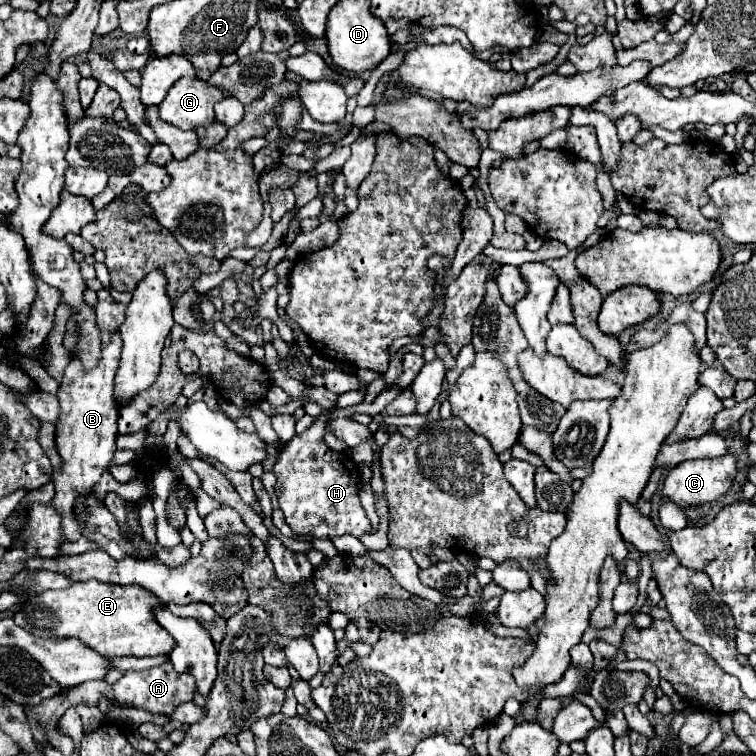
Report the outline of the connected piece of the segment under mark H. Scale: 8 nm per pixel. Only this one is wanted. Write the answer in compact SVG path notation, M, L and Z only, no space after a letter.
M323 410L313 424L303 432L303 434L295 434L293 440L283 448L283 452L279 454L273 472L277 476L277 484L279 488L279 506L285 514L285 522L291 526L291 530L295 534L311 534L315 538L333 538L333 536L343 536L343 534L365 534L365 530L369 530L369 520L365 516L365 510L361 506L359 500L359 470L357 464L353 462L353 458L347 452L333 452L323 436L325 436L325 426L329 422L329 414L331 410Z

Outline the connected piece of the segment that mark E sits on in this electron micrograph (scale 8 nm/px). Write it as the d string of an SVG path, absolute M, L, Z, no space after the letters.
M89 580L89 582L75 582L71 588L65 590L47 590L39 596L33 596L31 600L25 602L23 610L13 616L13 620L17 626L41 638L79 638L87 646L93 646L95 650L105 654L107 658L113 656L145 658L155 654L169 654L175 648L175 638L153 616L153 610L157 606L161 606L161 600L141 586L115 586Z

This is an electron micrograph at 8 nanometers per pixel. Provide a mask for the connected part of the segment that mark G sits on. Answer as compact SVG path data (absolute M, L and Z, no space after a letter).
M181 78L173 84L165 100L159 104L161 120L181 128L207 128L215 122L213 106L223 100L223 92L199 78Z

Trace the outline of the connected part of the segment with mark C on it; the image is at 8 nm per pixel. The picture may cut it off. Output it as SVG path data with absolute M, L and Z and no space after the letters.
M729 452L721 458L715 460L685 460L681 464L677 464L665 478L661 496L675 502L681 508L689 508L689 506L703 506L709 502L719 500L729 488L731 482L735 478L735 456Z

